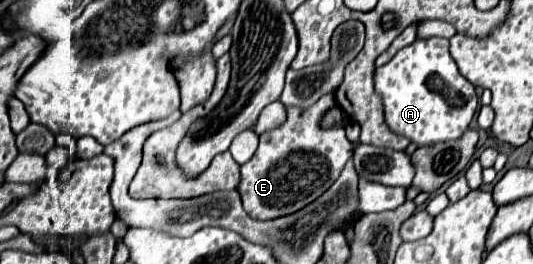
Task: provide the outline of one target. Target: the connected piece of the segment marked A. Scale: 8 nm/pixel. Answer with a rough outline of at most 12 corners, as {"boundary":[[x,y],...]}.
{"boundary":[[444,37],[376,69],[388,127],[418,147],[462,137],[476,89]]}

